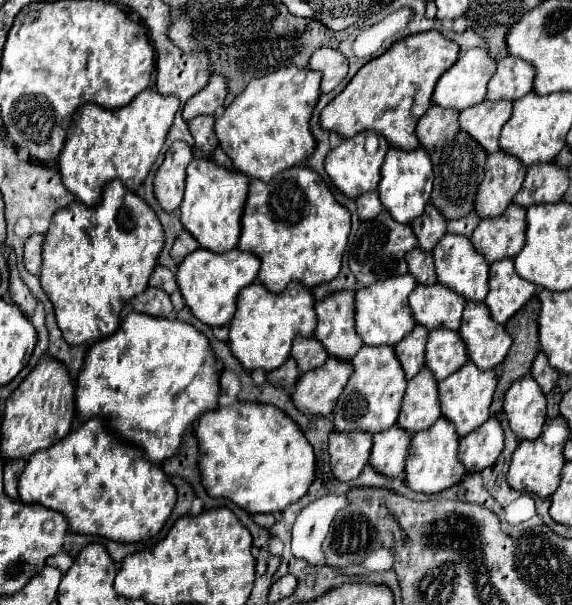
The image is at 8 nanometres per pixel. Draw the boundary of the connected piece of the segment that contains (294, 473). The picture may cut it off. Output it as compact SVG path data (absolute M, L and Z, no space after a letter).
M232 403L206 411L192 429L200 457L200 479L210 497L234 501L248 513L278 513L302 499L314 481L314 451L298 425L262 403Z

